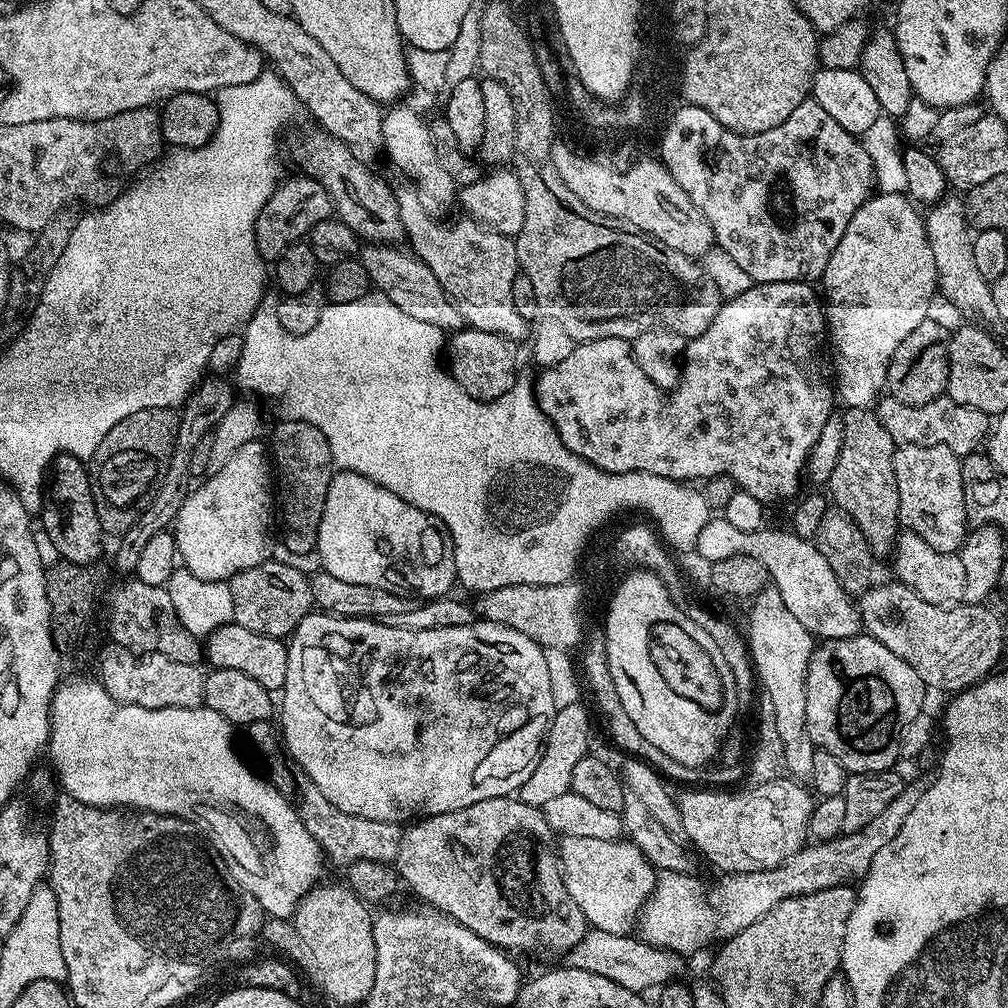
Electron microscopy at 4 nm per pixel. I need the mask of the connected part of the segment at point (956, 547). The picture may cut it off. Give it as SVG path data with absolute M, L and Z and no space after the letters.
M901 444L894 454L900 523L935 551L959 553L970 531L960 462L961 457L946 450L946 446Z

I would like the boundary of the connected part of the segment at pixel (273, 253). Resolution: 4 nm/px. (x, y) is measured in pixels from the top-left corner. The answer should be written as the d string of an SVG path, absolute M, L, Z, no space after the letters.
M307 174L295 175L289 180L288 177L281 179L262 208L262 214L258 214L256 248L266 262L274 262L288 245L301 243L318 222L329 219L330 201L324 187Z

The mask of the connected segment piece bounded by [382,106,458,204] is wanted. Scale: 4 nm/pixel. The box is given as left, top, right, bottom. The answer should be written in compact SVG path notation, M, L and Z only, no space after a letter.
M400 106L389 107L387 111L383 113L384 121L382 122L382 148L385 148L385 150L388 151L389 158L392 159L393 162L396 163L397 166L400 167L401 170L404 171L406 175L413 176L413 178L416 179L416 181L414 181L415 187L418 189L421 197L423 197L425 201L431 202L431 200L437 200L437 202L440 204L446 203L447 200L451 198L451 196L453 199L453 197L457 195L458 187L457 184L455 184L454 181L451 180L450 175L446 174L445 170L443 170L442 168L442 164L438 158L438 151L435 150L435 144L431 138L429 121L427 119L423 120L423 118L420 117L419 114L416 113L415 110L412 108L396 108L396 107L400 107Z

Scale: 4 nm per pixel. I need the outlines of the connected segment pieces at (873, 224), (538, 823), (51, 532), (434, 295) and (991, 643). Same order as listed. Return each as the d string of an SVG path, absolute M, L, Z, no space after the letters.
M898 192L873 194L854 218L850 218L846 234L842 234L834 254L830 254L830 262L826 262L822 277L823 295L826 297L826 332L831 347L833 344L840 351L841 360L836 364L840 377L834 380L834 384L839 399L841 396L848 408L871 409L881 399L888 382L888 361L894 350L906 342L907 336L923 320L929 319L928 307L932 304L932 295L935 297L938 291L924 219L921 209L907 195Z
M515 795L474 802L474 806L462 810L425 816L409 823L401 831L394 867L399 879L405 885L408 883L413 894L425 900L429 909L441 916L449 916L501 950L566 954L590 928L578 902L570 898L562 882L554 833L543 811L522 802Z
M61 454L56 457L50 472L51 475L39 476L37 484L37 501L42 506L42 526L48 540L61 559L92 566L104 548L106 533L98 518L89 469L77 456Z
M365 243L359 249L358 259L366 266L366 274L370 274L372 288L379 290L398 310L410 314L410 318L418 318L422 322L430 322L430 326L438 326L445 334L459 332L465 327L462 310L442 290L438 278L434 278L434 270L416 259L403 247L390 244Z
M897 580L888 584L874 584L858 598L856 608L861 625L867 635L881 642L902 661L909 663L927 689L944 690L947 694L963 692L979 684L997 667L1004 650L1004 628L1000 620L988 609L987 603L966 604L959 602L948 607L926 602L912 589Z

